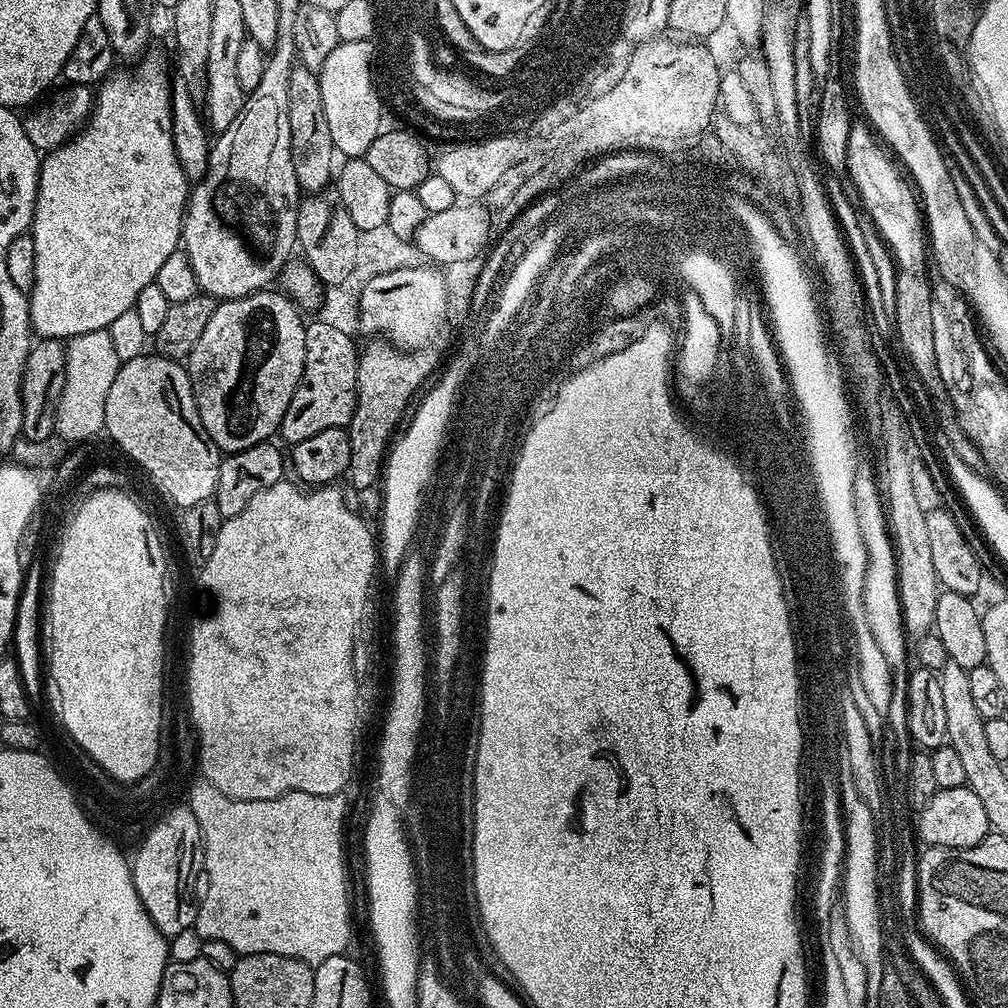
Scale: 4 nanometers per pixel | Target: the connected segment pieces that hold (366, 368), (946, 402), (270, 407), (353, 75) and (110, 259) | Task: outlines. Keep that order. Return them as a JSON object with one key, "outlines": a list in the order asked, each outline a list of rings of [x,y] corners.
{"outlines":[[[[376,339],[378,340],[374,341],[365,352],[363,349],[359,353],[356,409],[347,427],[350,438],[350,466],[346,480],[356,488],[368,488],[375,480],[377,483],[386,464],[390,441],[397,435],[413,403],[412,395],[425,387],[424,379],[431,374],[432,367],[436,364],[436,356],[430,352],[431,350],[401,350],[387,339]]],[[[902,260],[896,262],[896,281],[894,282],[894,294],[890,298],[890,311],[893,314],[893,322],[895,324],[895,339],[898,341],[898,348],[902,353],[903,359],[907,361],[913,370],[916,371],[916,379],[923,384],[927,399],[932,401],[932,411],[934,413],[935,423],[944,431],[947,447],[954,450],[954,454],[958,454],[958,458],[962,458],[962,462],[966,462],[966,466],[970,466],[970,470],[974,470],[974,474],[979,476],[988,476],[988,467],[982,458],[982,454],[978,450],[978,446],[974,446],[974,442],[970,442],[970,438],[966,438],[966,434],[962,430],[962,426],[956,417],[954,410],[954,402],[950,402],[950,394],[946,390],[946,382],[942,382],[942,374],[938,374],[938,359],[934,354],[934,314],[937,309],[934,307],[933,299],[933,282],[930,275],[930,264],[918,264],[918,268],[906,268],[902,264]]],[[[261,290],[252,292],[248,296],[238,297],[236,299],[221,299],[216,305],[214,314],[210,314],[210,322],[206,322],[206,330],[202,330],[202,334],[198,338],[198,343],[194,345],[194,350],[186,357],[188,377],[192,383],[194,398],[196,399],[196,405],[198,406],[198,414],[202,418],[202,426],[206,426],[206,434],[210,434],[210,438],[220,447],[221,453],[224,454],[229,452],[241,452],[242,450],[246,450],[255,444],[263,444],[265,442],[271,441],[273,437],[277,435],[280,423],[282,422],[282,414],[286,414],[286,406],[290,406],[290,398],[294,398],[294,390],[298,390],[298,382],[302,378],[302,370],[304,369],[304,363],[306,362],[306,334],[304,333],[305,321],[303,319],[300,320],[300,317],[302,317],[302,312],[300,308],[298,308],[296,304],[294,304],[292,300],[288,298],[288,296],[281,294],[279,291],[276,291],[277,293],[270,291],[271,290]]],[[[370,40],[341,42],[326,58],[326,66],[320,71],[322,110],[326,110],[326,123],[330,125],[332,147],[344,158],[364,158],[373,151],[382,131],[380,125],[381,98],[373,98],[368,82],[367,47]]],[[[151,54],[145,55],[136,66],[132,72],[132,80],[123,76],[119,70],[113,71],[99,85],[94,96],[92,115],[88,117],[84,127],[68,143],[61,144],[54,151],[47,153],[40,162],[40,189],[36,192],[36,213],[32,215],[30,229],[30,235],[34,238],[34,286],[28,296],[28,313],[33,333],[45,340],[67,342],[73,336],[109,329],[116,318],[135,308],[138,294],[142,294],[146,286],[154,283],[162,262],[166,262],[166,258],[170,258],[170,254],[174,254],[181,247],[183,216],[188,204],[190,181],[178,162],[178,154],[174,154],[170,68],[169,65],[168,68],[164,65],[162,57]]]]}

